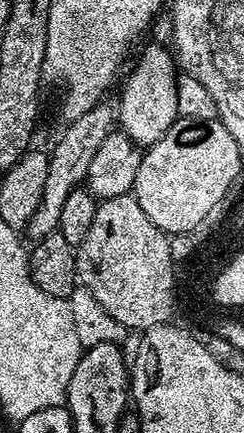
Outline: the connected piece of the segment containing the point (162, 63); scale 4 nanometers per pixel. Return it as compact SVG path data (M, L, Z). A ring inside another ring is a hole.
M167 46L148 47L140 55L140 60L132 67L132 72L128 75L128 80L124 83L124 88L120 91L120 111L118 107L118 127L125 131L137 147L147 149L153 143L159 141L170 129L170 125L175 123L178 116L178 89L176 88L176 77L178 74L178 64L173 52Z

